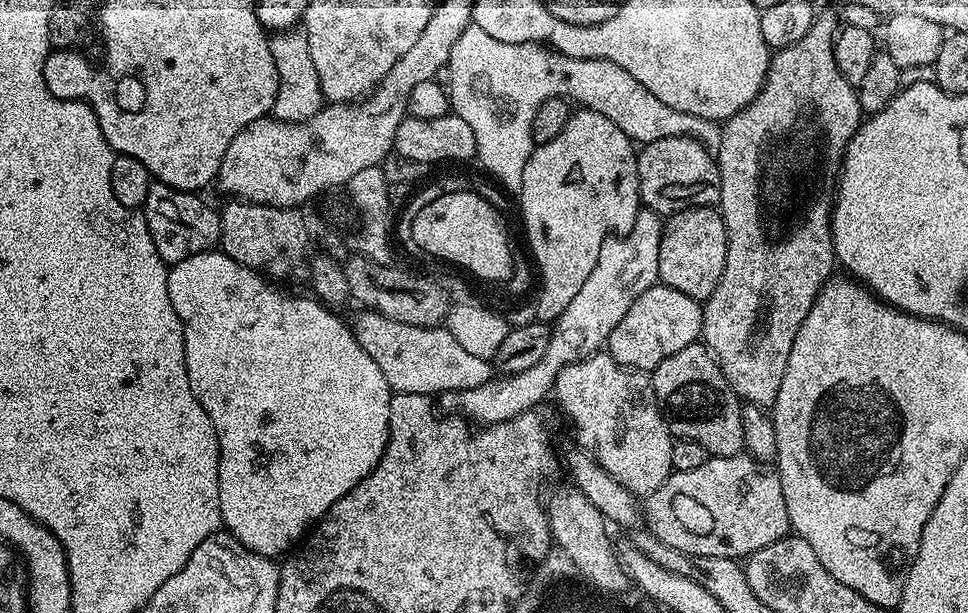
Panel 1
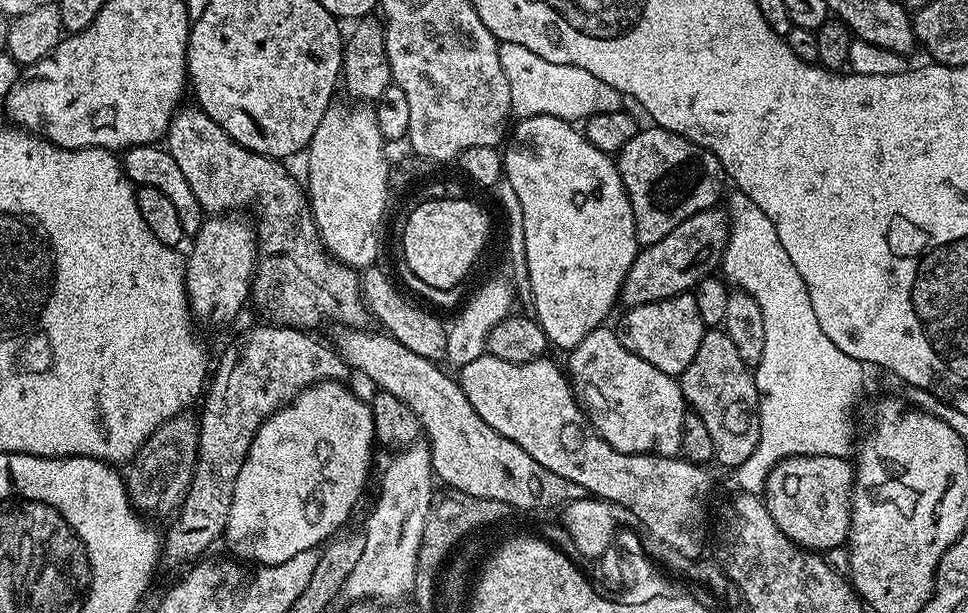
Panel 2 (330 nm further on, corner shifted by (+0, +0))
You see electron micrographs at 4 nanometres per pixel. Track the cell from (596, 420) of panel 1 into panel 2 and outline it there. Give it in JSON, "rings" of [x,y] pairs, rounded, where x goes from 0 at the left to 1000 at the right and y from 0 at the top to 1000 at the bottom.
{"rings":[[[628,532],[616,535],[597,564],[586,576],[585,607],[589,625],[607,680],[612,687],[618,710],[634,734],[643,741],[671,741],[674,744],[697,744],[701,739],[705,721],[705,682],[709,670],[707,644],[702,635],[702,622],[697,613],[680,604],[680,597],[671,597],[659,577],[651,577],[647,564],[643,564],[639,546]]]}

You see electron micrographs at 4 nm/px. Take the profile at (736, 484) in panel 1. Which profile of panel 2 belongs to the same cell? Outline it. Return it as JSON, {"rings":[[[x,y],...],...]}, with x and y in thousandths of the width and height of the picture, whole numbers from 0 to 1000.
{"rings":[[[814,744],[795,767],[789,788],[787,814],[795,832],[806,868],[812,871],[823,894],[844,904],[858,902],[862,894],[872,894],[880,856],[880,786],[882,763],[870,744]]]}

